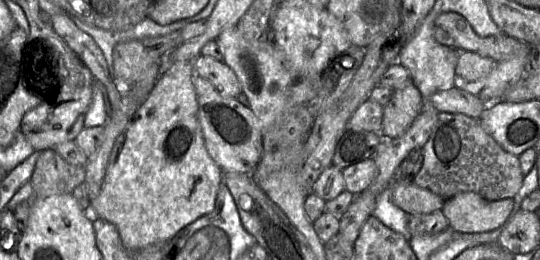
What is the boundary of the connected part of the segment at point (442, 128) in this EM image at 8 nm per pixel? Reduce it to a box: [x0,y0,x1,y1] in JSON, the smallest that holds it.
[413,113,523,201]

